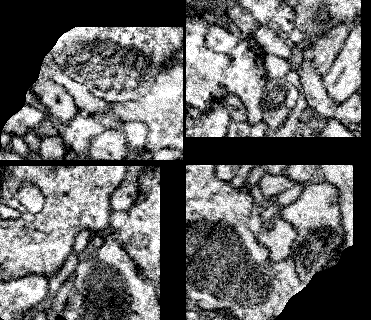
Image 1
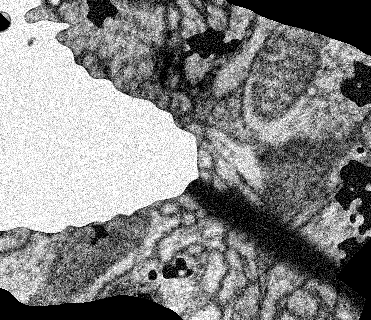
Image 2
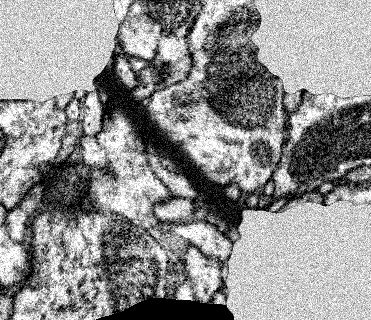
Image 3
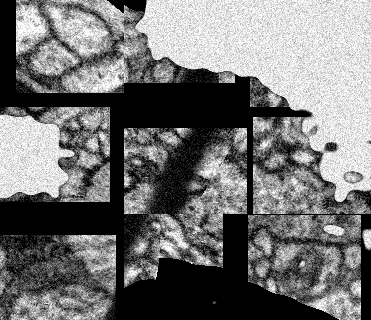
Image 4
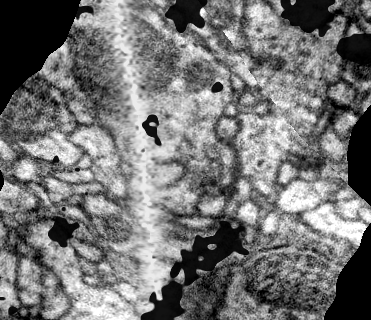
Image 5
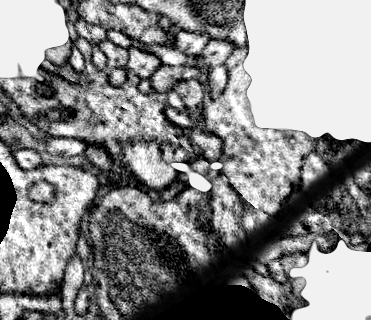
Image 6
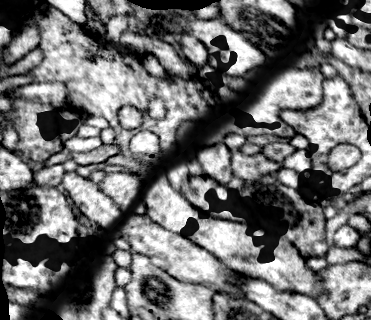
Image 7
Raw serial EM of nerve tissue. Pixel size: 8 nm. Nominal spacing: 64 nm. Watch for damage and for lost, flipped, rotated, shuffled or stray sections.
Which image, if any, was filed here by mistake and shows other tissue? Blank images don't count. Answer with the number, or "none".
7

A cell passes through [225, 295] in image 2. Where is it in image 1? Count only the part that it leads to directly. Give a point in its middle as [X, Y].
[301, 171]

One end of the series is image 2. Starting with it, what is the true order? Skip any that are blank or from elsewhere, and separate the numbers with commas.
2, 5, 3, 1, 4, 6

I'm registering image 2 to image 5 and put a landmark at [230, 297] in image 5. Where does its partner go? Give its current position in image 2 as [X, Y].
[295, 129]

